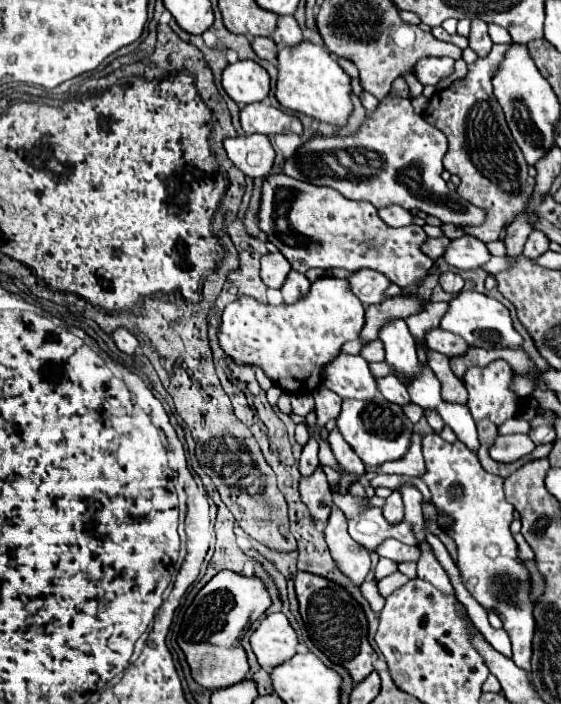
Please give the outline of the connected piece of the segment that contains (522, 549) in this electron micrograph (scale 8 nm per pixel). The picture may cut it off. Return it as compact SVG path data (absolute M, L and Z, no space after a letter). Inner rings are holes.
M521 533L513 534L516 543L518 544L518 554L523 562L534 559L535 555L531 547L525 541Z

